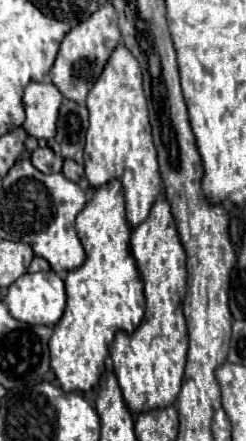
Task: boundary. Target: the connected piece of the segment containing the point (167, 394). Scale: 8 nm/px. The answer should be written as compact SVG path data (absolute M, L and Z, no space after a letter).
M164 198L152 206L148 220L132 230L130 242L140 278L146 284L146 314L134 334L116 334L114 344L110 346L110 356L124 402L132 414L138 414L168 404L172 406L176 402L188 350L188 332L182 316L182 300L186 294L186 254L170 206Z

